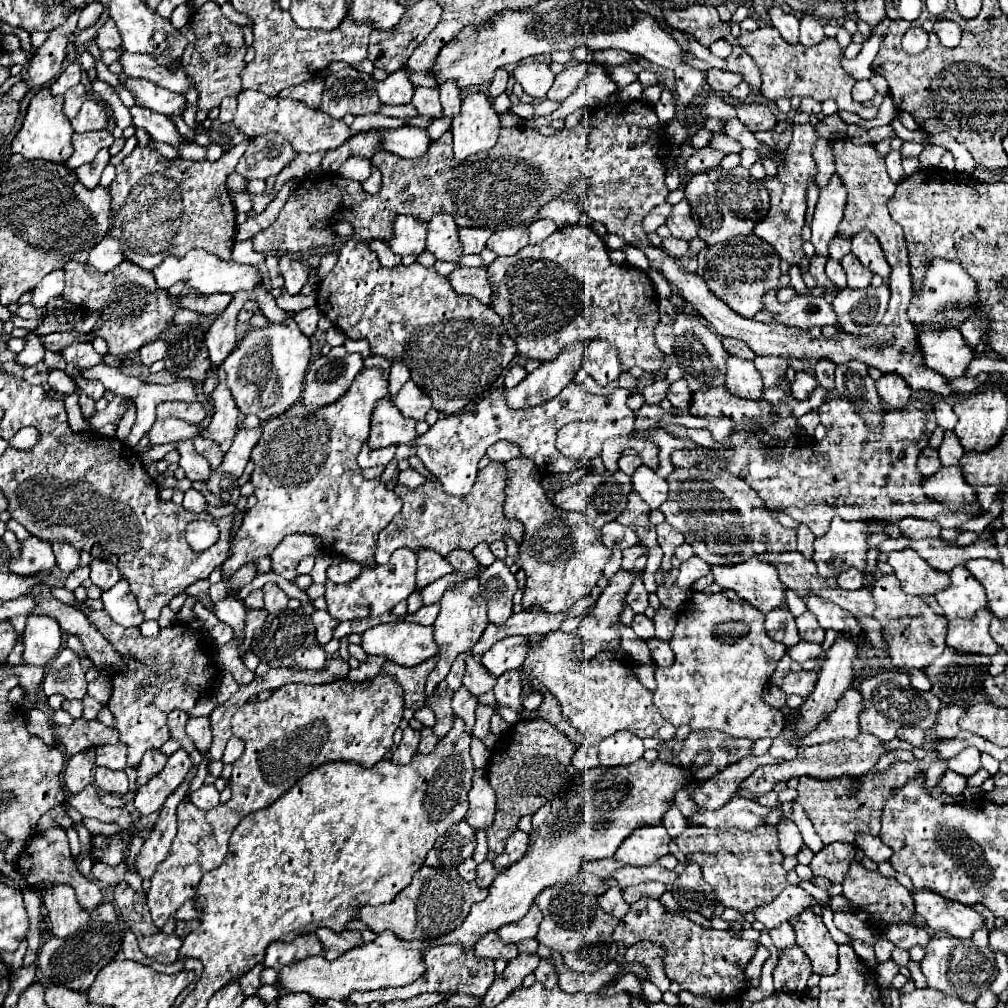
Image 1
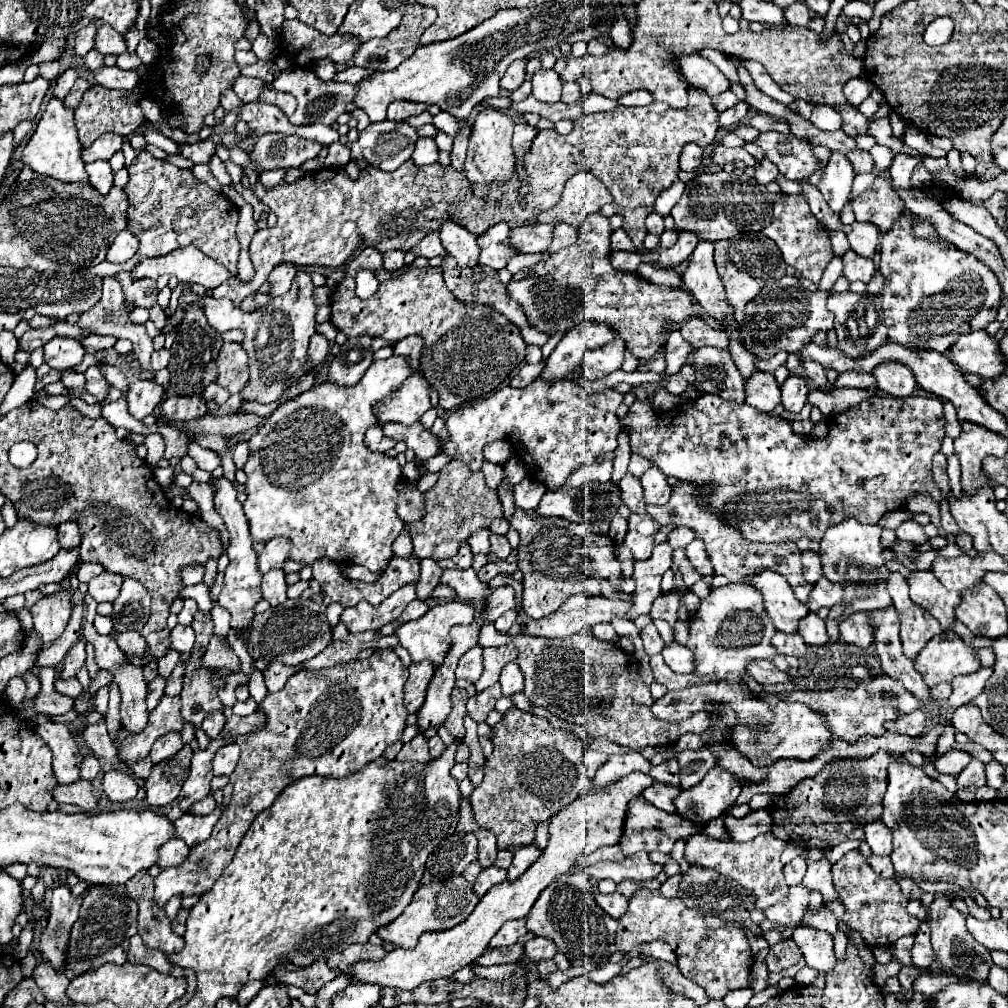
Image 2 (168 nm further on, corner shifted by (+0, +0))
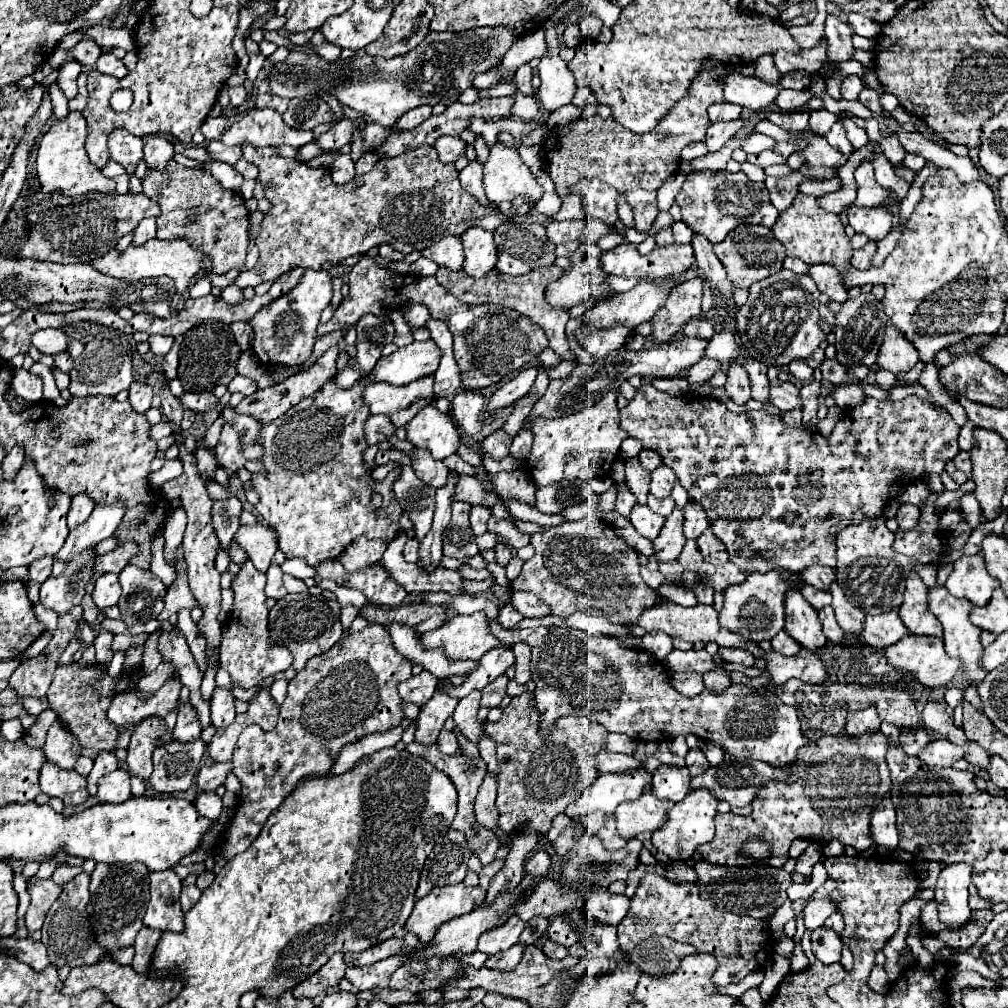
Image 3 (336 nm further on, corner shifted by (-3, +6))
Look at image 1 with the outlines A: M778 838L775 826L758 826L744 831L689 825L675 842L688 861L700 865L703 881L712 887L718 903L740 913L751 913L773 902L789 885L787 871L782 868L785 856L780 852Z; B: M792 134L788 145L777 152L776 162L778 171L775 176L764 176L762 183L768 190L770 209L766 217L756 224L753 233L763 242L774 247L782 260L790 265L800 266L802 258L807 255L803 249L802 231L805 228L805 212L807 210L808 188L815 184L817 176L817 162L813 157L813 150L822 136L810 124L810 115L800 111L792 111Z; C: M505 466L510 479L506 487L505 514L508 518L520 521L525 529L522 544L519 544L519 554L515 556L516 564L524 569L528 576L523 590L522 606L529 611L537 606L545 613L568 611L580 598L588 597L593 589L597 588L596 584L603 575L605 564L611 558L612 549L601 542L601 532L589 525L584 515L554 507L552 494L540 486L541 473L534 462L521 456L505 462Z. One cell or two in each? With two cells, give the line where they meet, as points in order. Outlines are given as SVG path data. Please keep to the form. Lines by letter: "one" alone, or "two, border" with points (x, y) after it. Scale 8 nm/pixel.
A: one
B: one
C: one

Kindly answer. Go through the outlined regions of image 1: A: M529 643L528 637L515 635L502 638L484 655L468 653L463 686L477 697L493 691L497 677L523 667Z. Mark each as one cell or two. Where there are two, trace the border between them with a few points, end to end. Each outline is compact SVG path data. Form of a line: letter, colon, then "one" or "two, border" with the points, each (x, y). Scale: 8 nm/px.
A: two, border (482, 655), (481, 664), (496, 677)

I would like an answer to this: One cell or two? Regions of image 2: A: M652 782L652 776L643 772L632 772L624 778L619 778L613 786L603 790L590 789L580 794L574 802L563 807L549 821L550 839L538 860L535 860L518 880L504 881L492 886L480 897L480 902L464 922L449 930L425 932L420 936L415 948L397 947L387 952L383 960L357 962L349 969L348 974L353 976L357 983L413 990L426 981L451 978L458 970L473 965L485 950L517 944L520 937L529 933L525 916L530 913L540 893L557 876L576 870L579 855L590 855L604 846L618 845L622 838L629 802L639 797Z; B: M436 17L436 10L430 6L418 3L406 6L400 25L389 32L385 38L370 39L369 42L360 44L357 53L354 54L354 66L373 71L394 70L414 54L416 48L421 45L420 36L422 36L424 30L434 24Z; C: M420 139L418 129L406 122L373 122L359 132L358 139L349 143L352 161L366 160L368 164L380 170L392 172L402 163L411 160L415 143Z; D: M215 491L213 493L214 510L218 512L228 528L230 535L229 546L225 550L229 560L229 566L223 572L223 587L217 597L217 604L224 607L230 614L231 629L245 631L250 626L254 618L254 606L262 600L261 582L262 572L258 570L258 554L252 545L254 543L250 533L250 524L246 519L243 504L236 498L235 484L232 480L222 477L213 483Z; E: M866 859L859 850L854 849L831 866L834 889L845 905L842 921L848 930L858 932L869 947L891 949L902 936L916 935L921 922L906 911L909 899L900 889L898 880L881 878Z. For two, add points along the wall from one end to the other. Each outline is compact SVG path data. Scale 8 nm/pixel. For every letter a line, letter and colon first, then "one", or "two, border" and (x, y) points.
A: two, border (524, 918), (508, 920), (489, 940), (487, 949)
B: one
C: one
D: one
E: one

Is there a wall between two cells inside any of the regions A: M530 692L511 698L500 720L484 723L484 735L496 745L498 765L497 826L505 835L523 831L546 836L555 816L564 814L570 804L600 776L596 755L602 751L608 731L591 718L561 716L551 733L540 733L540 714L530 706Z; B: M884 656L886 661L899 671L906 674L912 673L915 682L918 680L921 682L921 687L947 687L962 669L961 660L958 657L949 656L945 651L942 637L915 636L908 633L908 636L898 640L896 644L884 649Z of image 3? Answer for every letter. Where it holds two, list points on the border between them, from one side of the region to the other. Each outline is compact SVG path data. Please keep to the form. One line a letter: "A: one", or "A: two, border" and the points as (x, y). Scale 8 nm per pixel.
A: one
B: one

